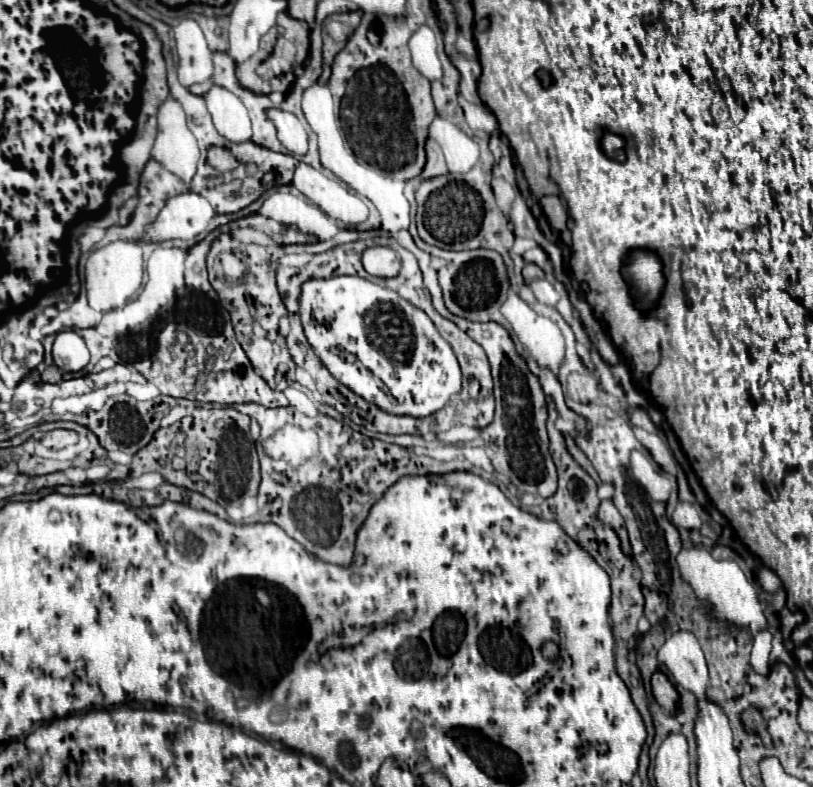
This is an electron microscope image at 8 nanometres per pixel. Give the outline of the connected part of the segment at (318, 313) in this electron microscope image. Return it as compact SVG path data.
M358 276L308 280L302 286L300 316L310 346L330 374L354 394L388 414L426 418L442 410L450 398L462 390L462 370L450 344L440 336L440 330L436 330L432 320L420 308L400 298L394 290Z

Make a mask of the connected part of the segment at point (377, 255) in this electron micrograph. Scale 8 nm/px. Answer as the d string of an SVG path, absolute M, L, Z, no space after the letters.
M384 246L368 248L362 254L362 266L370 276L376 278L394 278L400 272L400 262L396 258L396 252Z

